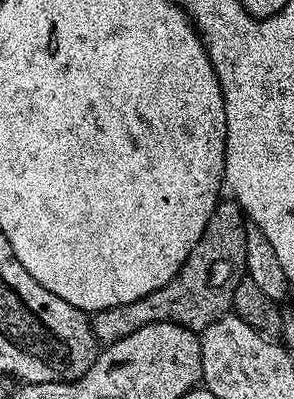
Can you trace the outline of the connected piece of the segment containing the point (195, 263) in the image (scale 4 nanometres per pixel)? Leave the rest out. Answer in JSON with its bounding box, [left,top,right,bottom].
[92,201,247,347]

